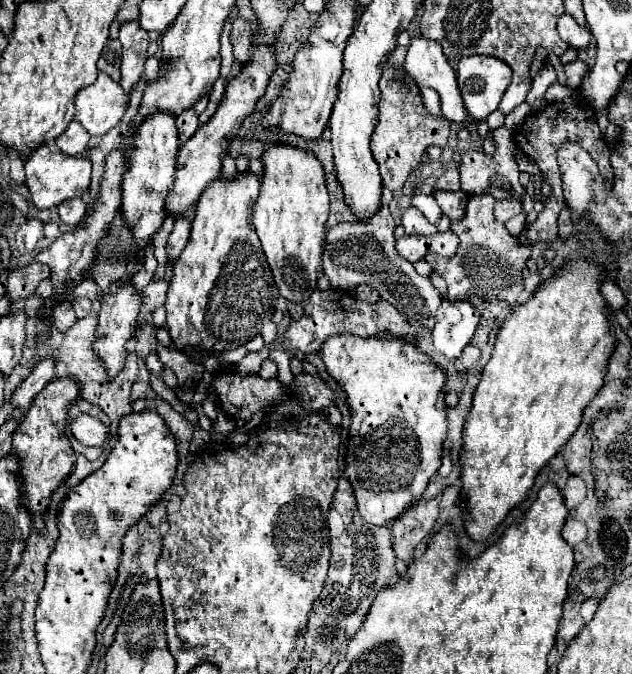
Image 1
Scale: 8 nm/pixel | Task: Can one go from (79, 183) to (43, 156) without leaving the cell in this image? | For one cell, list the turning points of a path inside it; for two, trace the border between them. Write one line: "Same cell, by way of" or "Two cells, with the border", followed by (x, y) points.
Same cell, by way of (62, 169)

